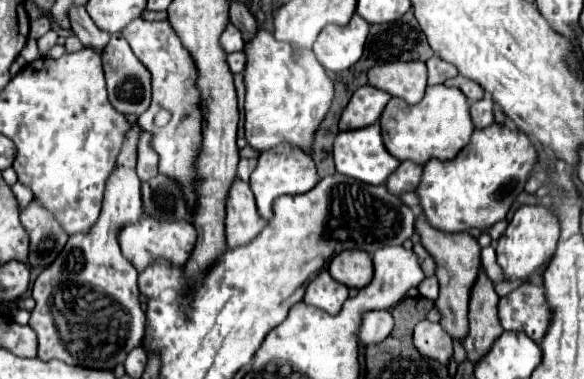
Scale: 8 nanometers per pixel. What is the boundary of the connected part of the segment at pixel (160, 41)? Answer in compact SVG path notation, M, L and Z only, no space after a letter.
M138 18L122 30L122 36L132 46L136 58L140 58L140 62L152 74L152 102L150 108L138 116L138 124L142 130L154 134L152 146L160 156L160 172L170 174L170 178L176 178L182 184L188 208L192 210L196 200L192 182L196 178L196 156L200 152L202 140L202 114L198 106L200 98L196 94L196 66L168 20L148 21Z

